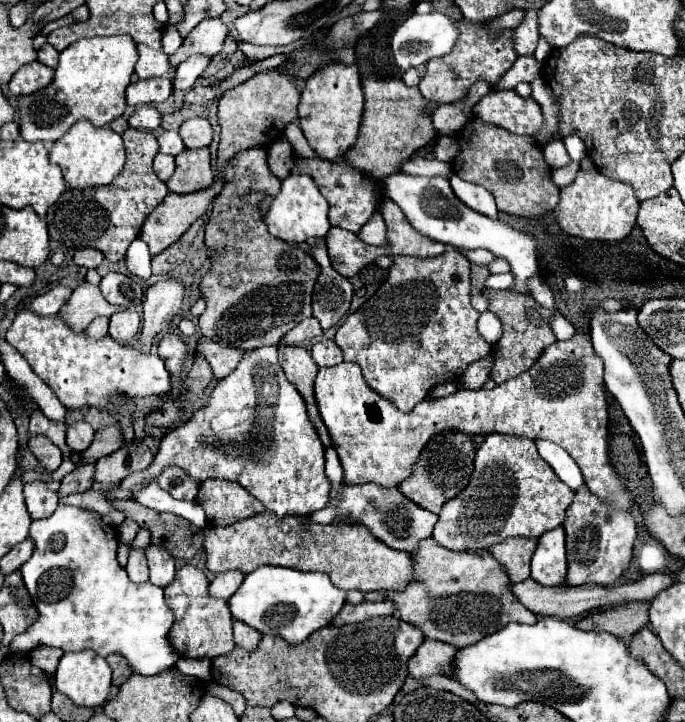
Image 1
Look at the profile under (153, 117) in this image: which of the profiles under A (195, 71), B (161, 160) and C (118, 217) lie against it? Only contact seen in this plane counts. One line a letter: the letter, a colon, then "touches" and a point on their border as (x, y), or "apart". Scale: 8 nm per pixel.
A: apart
B: apart
C: touches (140, 129)

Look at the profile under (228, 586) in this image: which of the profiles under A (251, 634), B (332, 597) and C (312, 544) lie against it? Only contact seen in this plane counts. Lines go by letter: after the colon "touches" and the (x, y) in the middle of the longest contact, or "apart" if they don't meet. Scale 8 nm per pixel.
A: apart
B: touches (237, 589)
C: touches (231, 570)

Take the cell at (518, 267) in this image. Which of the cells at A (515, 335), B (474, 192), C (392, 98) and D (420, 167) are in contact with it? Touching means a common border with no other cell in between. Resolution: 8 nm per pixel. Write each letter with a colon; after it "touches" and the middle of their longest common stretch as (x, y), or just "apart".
A: touches (519, 293)
B: touches (467, 205)
C: touches (390, 174)
D: touches (423, 176)

